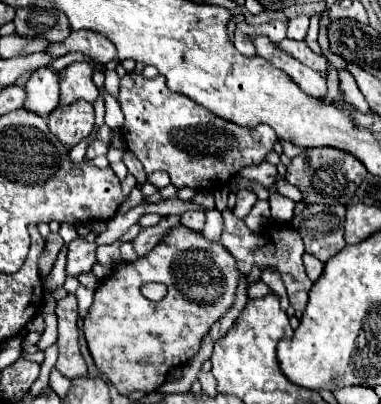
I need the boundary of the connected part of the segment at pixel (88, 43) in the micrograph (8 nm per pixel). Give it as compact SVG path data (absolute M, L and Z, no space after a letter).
M90 30L70 32L70 36L64 42L48 44L48 48L44 50L44 54L48 54L50 58L60 58L68 52L82 52L102 66L116 58L116 46L102 34L96 34Z

